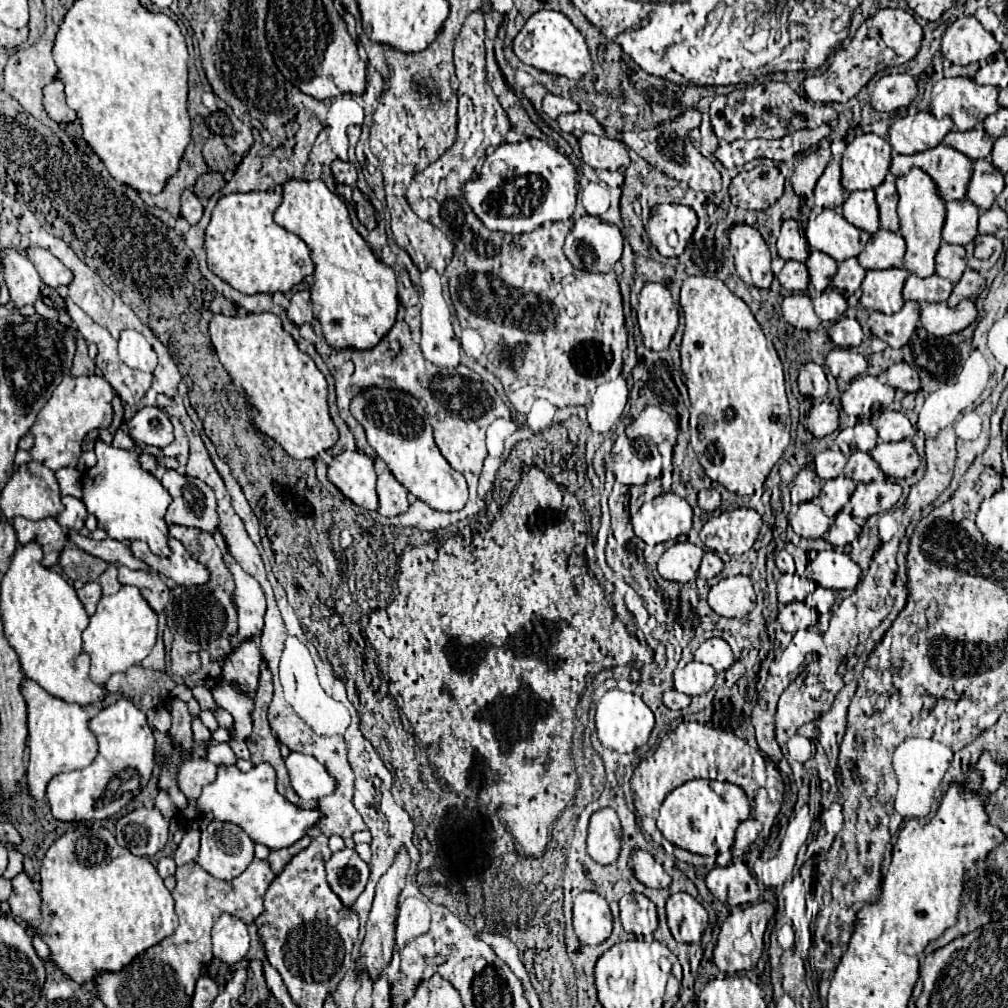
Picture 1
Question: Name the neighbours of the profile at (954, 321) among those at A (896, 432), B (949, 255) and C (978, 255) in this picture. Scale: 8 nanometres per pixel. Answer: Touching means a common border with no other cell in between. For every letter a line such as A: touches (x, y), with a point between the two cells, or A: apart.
A: apart
B: apart
C: apart

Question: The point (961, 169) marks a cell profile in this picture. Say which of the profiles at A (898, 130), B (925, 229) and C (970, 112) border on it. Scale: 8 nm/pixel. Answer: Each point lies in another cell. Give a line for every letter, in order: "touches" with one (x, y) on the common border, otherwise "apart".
A: touches (919, 151)
B: touches (929, 177)
C: apart

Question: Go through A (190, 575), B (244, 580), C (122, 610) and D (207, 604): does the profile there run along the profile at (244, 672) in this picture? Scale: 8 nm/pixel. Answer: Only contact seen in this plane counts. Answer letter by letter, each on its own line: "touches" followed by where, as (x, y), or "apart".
A: apart
B: touches (243, 639)
C: apart
D: touches (228, 655)

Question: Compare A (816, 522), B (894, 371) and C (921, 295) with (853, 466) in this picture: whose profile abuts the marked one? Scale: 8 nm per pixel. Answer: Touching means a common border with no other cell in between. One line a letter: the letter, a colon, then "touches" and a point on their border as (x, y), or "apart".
A: apart
B: apart
C: apart

